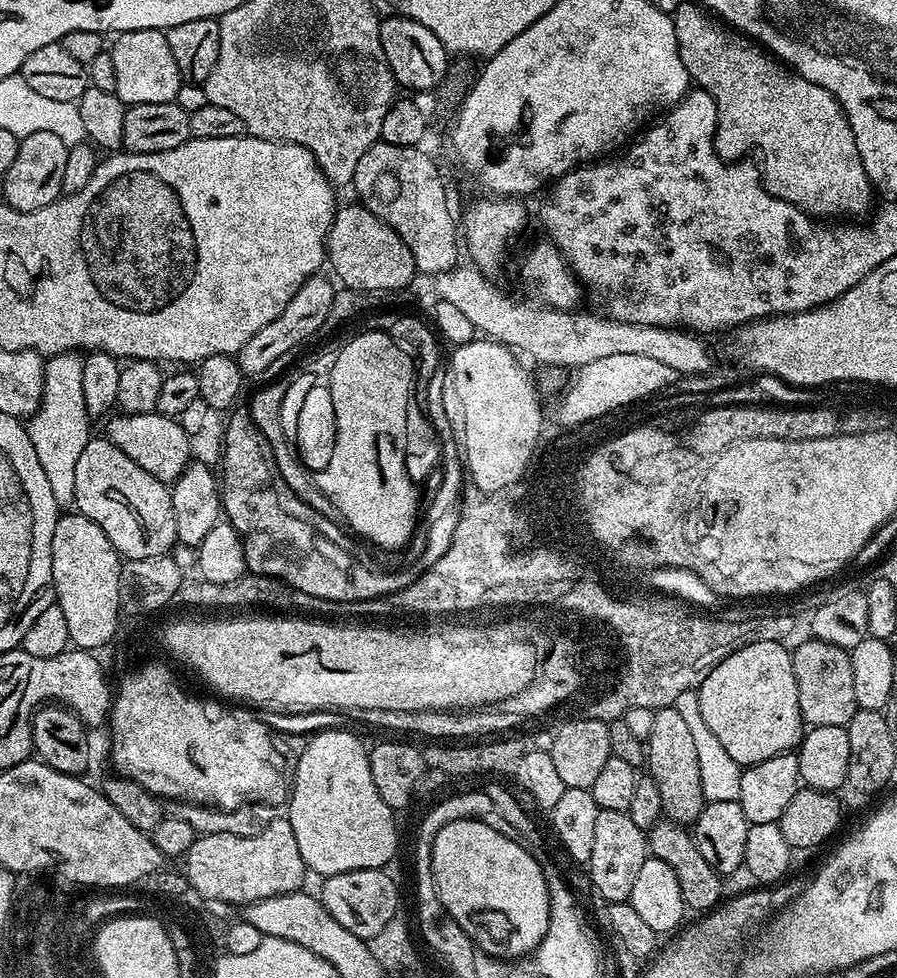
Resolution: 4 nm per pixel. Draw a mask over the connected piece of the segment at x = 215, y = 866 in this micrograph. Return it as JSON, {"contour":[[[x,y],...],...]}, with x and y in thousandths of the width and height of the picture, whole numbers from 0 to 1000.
{"contour":[[[310,836],[292,853],[283,853],[283,857],[265,857],[261,853],[220,854],[219,860],[204,876],[204,894],[208,897],[211,909],[232,920],[242,920],[245,924],[264,924],[271,926],[282,924],[292,918],[305,918],[310,914],[323,914],[336,911],[334,904],[341,897],[341,889],[337,881],[337,873],[332,873],[332,857],[328,857],[328,849],[319,836]]]}

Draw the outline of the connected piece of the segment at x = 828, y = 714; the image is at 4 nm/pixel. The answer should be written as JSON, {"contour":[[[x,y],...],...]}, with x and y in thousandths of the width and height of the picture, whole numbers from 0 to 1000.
{"contour":[[[900,652],[889,663],[882,664],[885,693],[890,697],[892,729],[897,741],[943,742],[954,729],[952,714],[952,685],[944,663],[935,663],[925,656]]]}

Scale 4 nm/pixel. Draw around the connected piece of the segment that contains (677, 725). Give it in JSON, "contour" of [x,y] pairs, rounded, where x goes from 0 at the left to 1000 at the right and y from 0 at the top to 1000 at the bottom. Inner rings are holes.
{"contour":[[[751,722],[729,727],[729,743],[720,758],[720,785],[734,800],[740,834],[755,843],[775,844],[787,821],[783,808],[783,787],[778,787],[778,767],[771,747]]]}

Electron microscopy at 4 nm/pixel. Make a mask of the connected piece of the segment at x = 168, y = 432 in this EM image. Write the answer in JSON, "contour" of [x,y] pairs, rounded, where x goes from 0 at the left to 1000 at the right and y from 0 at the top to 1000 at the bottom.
{"contour":[[[176,420],[129,423],[120,434],[118,448],[124,454],[132,456],[132,460],[136,460],[136,464],[140,464],[145,472],[158,476],[163,485],[176,489],[185,496],[196,492],[212,473],[212,467],[210,467],[214,462],[213,456],[210,455],[213,454],[212,447],[203,440],[200,428],[183,425]]]}

